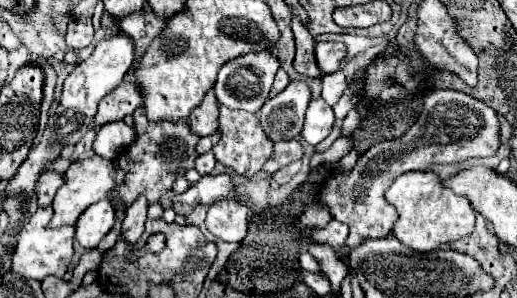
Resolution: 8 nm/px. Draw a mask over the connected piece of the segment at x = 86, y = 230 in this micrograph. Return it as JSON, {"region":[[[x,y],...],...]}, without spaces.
{"region":[[[96,202],[88,206],[78,222],[76,222],[76,240],[82,248],[92,250],[98,246],[98,242],[108,234],[108,230],[114,226],[116,214],[110,202]]]}

